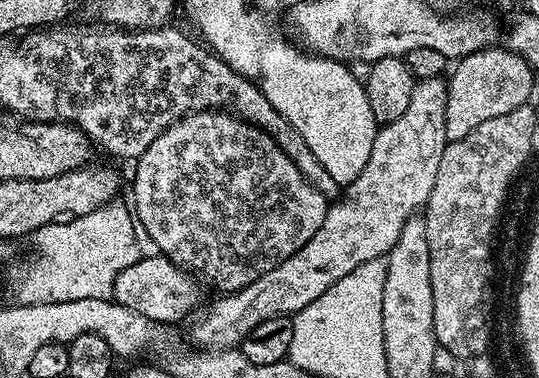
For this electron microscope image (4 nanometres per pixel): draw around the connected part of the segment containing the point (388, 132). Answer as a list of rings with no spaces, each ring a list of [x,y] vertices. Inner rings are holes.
[[[440,77],[417,80],[410,105],[406,105],[406,113],[398,117],[398,121],[383,124],[374,137],[374,149],[370,149],[370,157],[362,173],[354,177],[354,181],[343,188],[342,194],[328,208],[322,225],[318,225],[318,233],[298,249],[286,261],[282,261],[270,273],[262,273],[258,281],[250,281],[241,291],[221,294],[208,308],[195,316],[196,324],[192,327],[191,342],[197,348],[206,351],[230,351],[239,348],[244,338],[254,329],[254,325],[262,325],[262,321],[270,321],[283,315],[295,317],[299,311],[306,309],[310,301],[318,301],[334,281],[346,277],[358,265],[366,265],[366,261],[383,259],[388,250],[402,233],[402,225],[411,215],[417,214],[427,204],[430,189],[434,189],[434,177],[438,177],[438,164],[442,162],[442,153],[450,140],[446,137],[446,97],[447,82]]]

